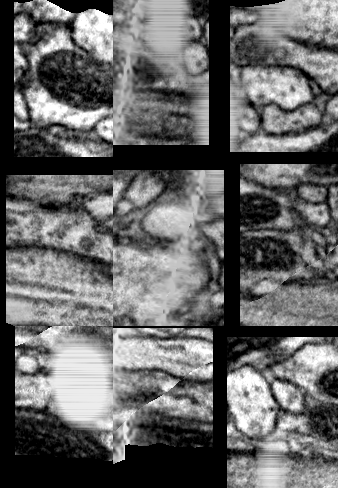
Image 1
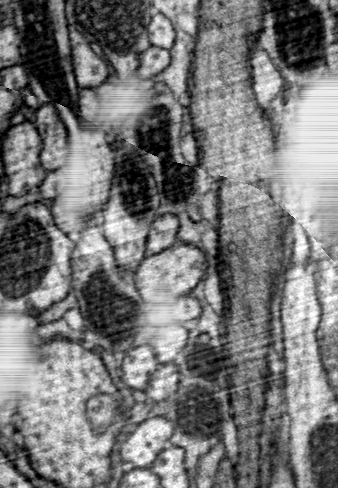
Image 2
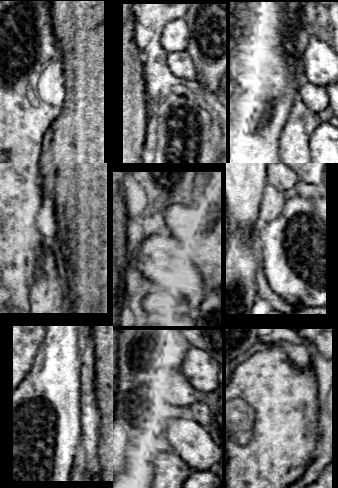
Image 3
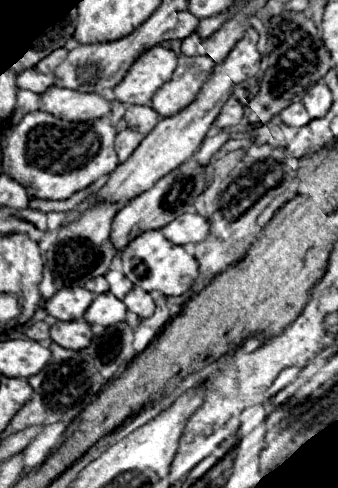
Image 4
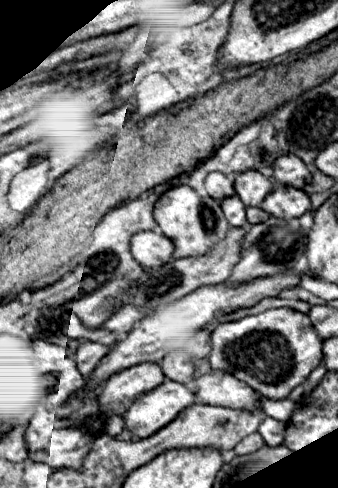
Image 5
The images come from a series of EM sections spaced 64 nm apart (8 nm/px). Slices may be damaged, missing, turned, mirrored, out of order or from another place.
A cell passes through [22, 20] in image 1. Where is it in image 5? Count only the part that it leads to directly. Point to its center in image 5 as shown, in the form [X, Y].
[336, 355]

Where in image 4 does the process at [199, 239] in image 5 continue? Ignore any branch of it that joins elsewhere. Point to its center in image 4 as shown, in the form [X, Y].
[150, 262]

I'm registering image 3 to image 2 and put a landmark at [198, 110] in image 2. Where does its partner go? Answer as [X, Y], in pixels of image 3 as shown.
[139, 112]

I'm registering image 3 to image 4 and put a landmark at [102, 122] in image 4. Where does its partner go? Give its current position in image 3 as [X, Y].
[303, 208]

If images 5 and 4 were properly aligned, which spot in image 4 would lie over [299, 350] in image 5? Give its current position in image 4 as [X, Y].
[26, 163]

